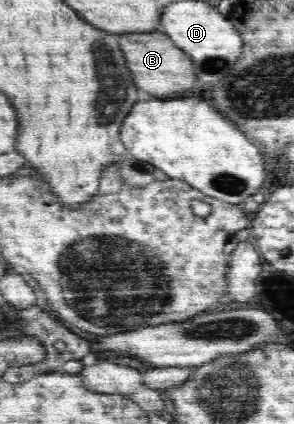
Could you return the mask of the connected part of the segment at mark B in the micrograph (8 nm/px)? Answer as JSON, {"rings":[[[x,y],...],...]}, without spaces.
{"rings":[[[158,30],[144,33],[124,33],[118,35],[117,44],[122,48],[122,57],[132,74],[136,87],[153,98],[165,98],[177,93],[194,93],[202,96],[203,84],[194,75],[192,61],[185,52],[173,45],[172,39]]]}

